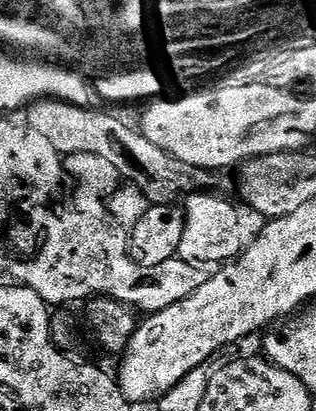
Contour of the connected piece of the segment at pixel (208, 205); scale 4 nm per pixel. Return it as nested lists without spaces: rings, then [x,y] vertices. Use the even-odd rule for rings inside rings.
[[[192,191],[187,194],[186,240],[182,246],[182,253],[193,262],[213,261],[213,266],[220,267],[239,257],[252,244],[254,230],[248,224],[254,217],[239,204],[236,206],[224,197],[211,196],[214,195],[208,191]]]

